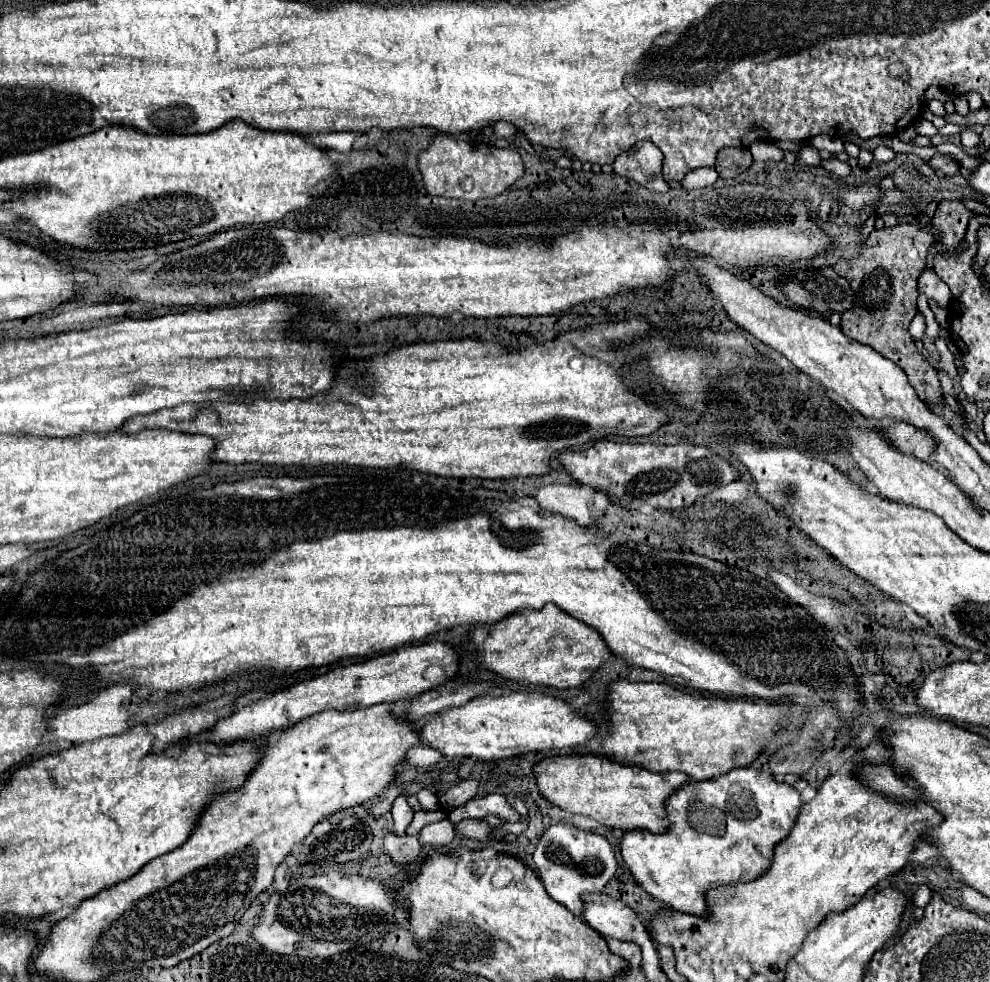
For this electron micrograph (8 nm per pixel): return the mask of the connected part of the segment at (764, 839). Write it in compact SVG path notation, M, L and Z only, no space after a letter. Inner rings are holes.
M750 766L736 768L718 778L702 782L692 780L678 788L666 800L666 814L670 826L662 834L652 834L648 830L628 830L624 834L620 852L636 882L650 896L654 896L660 902L666 902L674 910L704 916L706 914L704 894L708 888L720 884L746 882L760 876L768 868L774 844L788 836L792 824L796 822L800 806L802 800L798 790L784 782L776 782L770 772L760 772Z

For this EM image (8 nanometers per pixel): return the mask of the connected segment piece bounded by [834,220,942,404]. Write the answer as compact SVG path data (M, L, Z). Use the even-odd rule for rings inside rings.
M916 220L912 224L898 224L892 228L874 230L854 258L842 258L834 264L834 272L846 278L850 288L854 288L854 306L844 310L842 314L842 332L860 344L872 346L878 354L896 362L906 372L912 388L922 402L940 404L942 386L938 380L938 372L918 354L914 338L908 332L908 326L918 312L916 280L926 268L926 254L932 244L934 236L930 232L930 224L920 226Z

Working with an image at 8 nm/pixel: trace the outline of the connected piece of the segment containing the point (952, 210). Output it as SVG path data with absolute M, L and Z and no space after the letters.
M940 202L938 210L932 218L932 232L936 236L936 244L946 248L954 248L966 234L966 226L972 212L966 210L962 202Z

